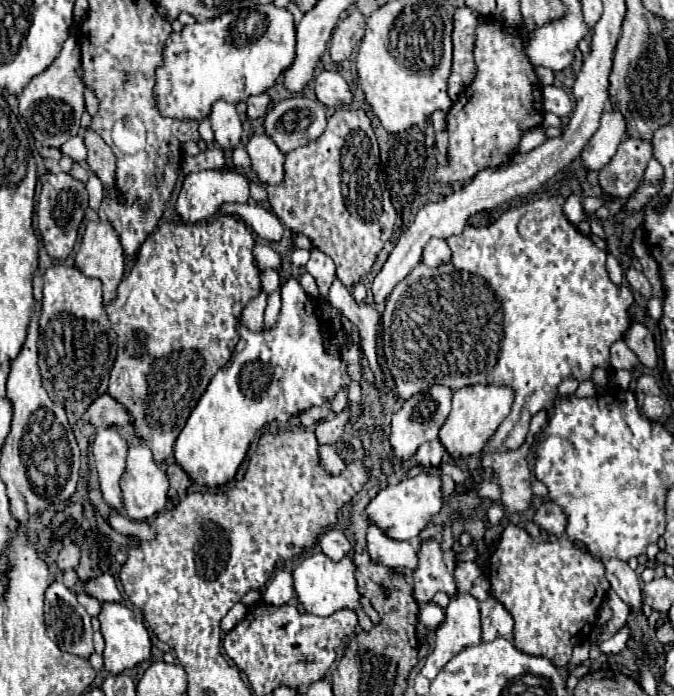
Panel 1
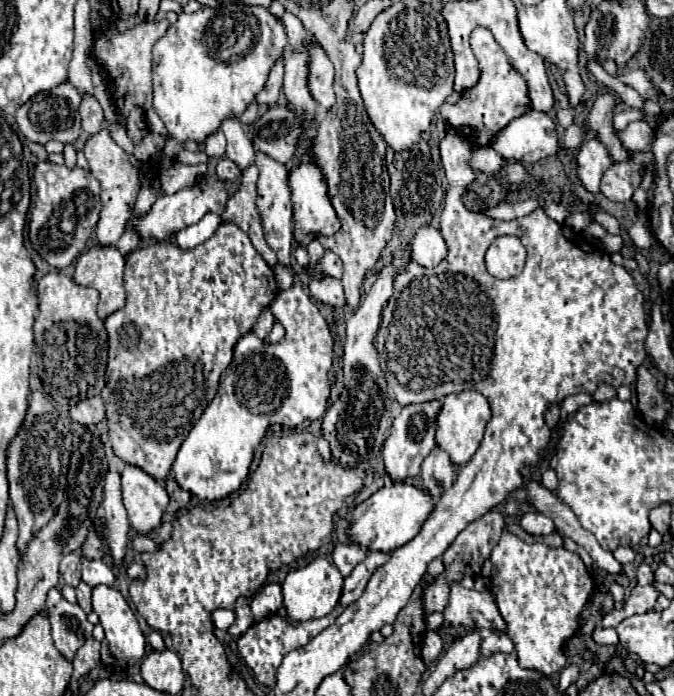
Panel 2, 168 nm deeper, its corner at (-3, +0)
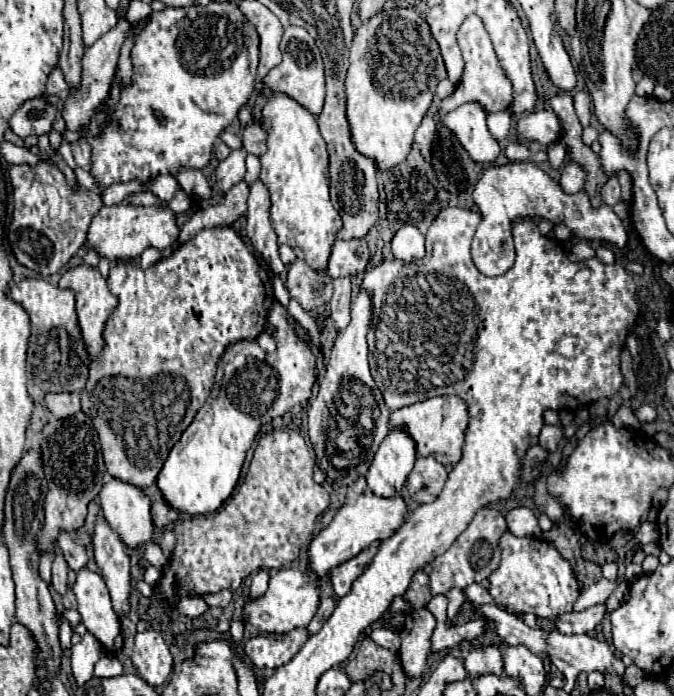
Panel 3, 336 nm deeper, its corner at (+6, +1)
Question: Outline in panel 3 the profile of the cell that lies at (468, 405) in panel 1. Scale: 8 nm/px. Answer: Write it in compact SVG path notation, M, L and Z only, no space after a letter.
M432 397L390 415L390 425L402 425L418 445L418 457L434 455L442 465L456 465L462 457L464 435L468 429L468 403L462 397Z

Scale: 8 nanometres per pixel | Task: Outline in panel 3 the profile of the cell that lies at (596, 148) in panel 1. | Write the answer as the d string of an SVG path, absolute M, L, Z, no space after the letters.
M568 161L562 169L560 185L562 185L562 189L566 189L566 193L578 193L578 191L584 189L586 177L588 177L588 171L582 165Z

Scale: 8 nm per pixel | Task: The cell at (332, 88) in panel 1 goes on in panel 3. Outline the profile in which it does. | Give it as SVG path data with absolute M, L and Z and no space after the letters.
M286 27L282 43L280 43L280 51L284 59L278 67L274 67L264 77L262 93L270 93L270 91L288 93L302 107L306 107L314 117L318 117L324 105L324 65L322 65L322 57L314 39L302 27Z

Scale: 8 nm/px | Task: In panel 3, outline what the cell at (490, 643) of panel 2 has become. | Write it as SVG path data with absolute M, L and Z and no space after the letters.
M496 645L474 647L464 659L466 671L470 677L478 677L478 673L498 673L502 675L502 653Z

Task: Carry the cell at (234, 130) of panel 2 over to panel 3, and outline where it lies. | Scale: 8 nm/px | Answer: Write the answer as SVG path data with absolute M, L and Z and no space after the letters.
M232 149L228 159L224 159L218 169L216 169L216 185L222 191L228 191L232 185L244 179L244 159L246 159L246 149Z

